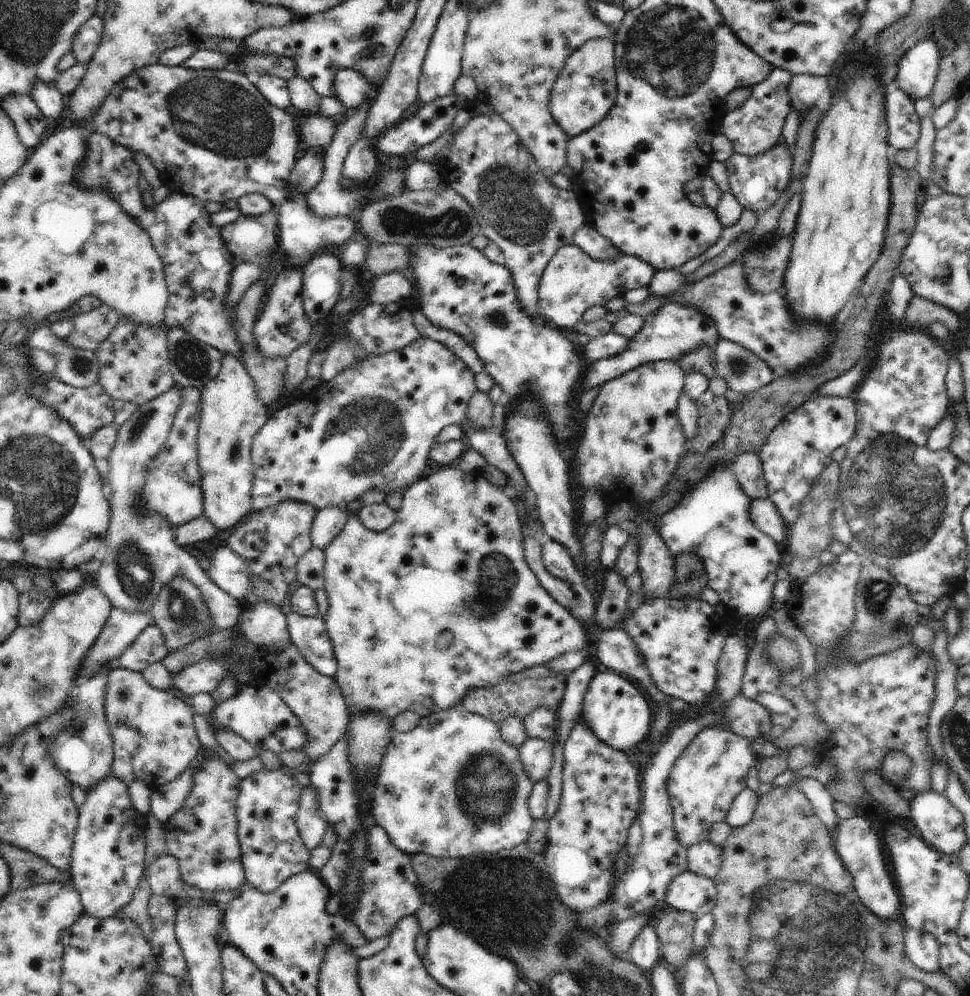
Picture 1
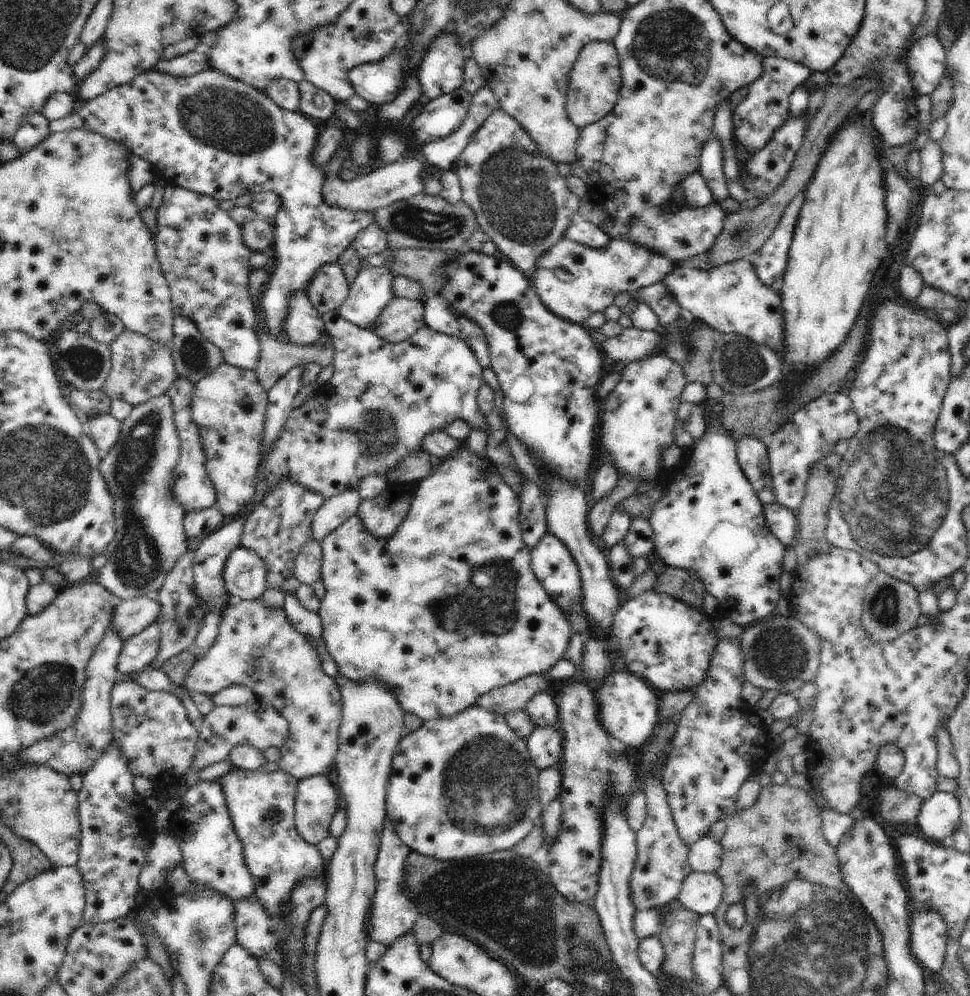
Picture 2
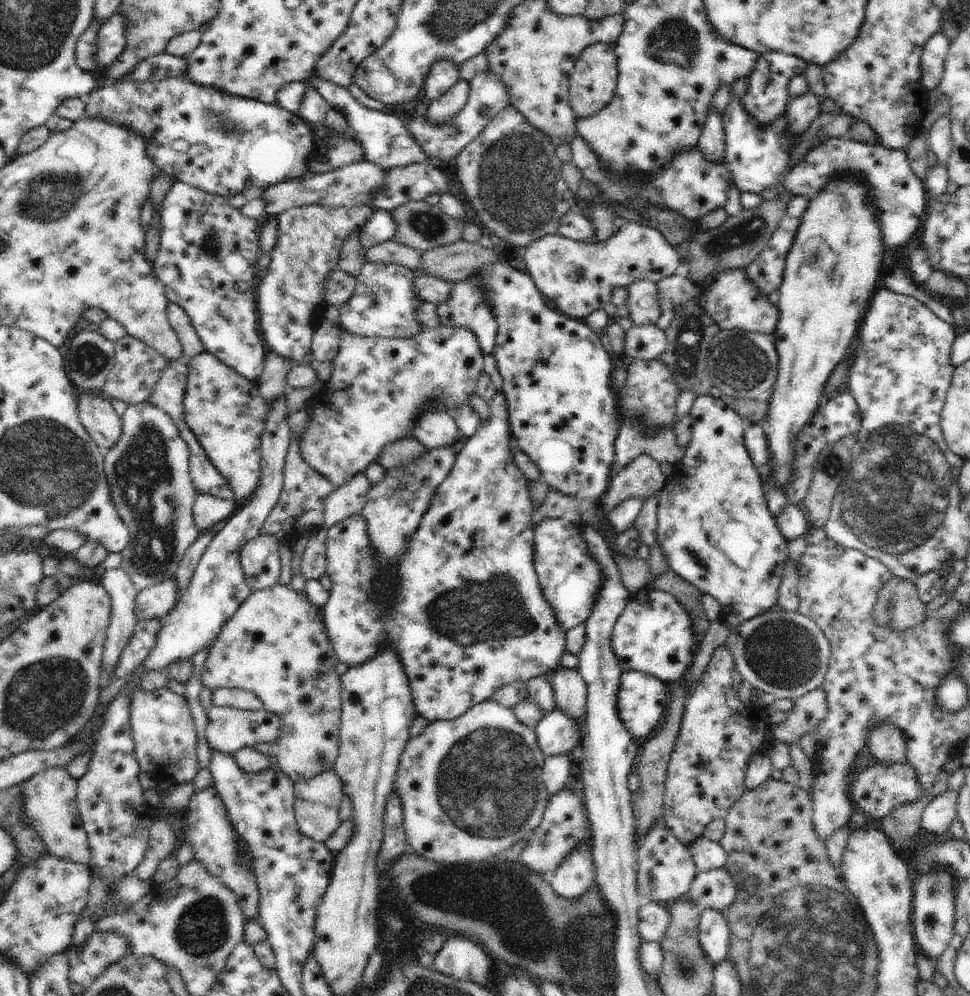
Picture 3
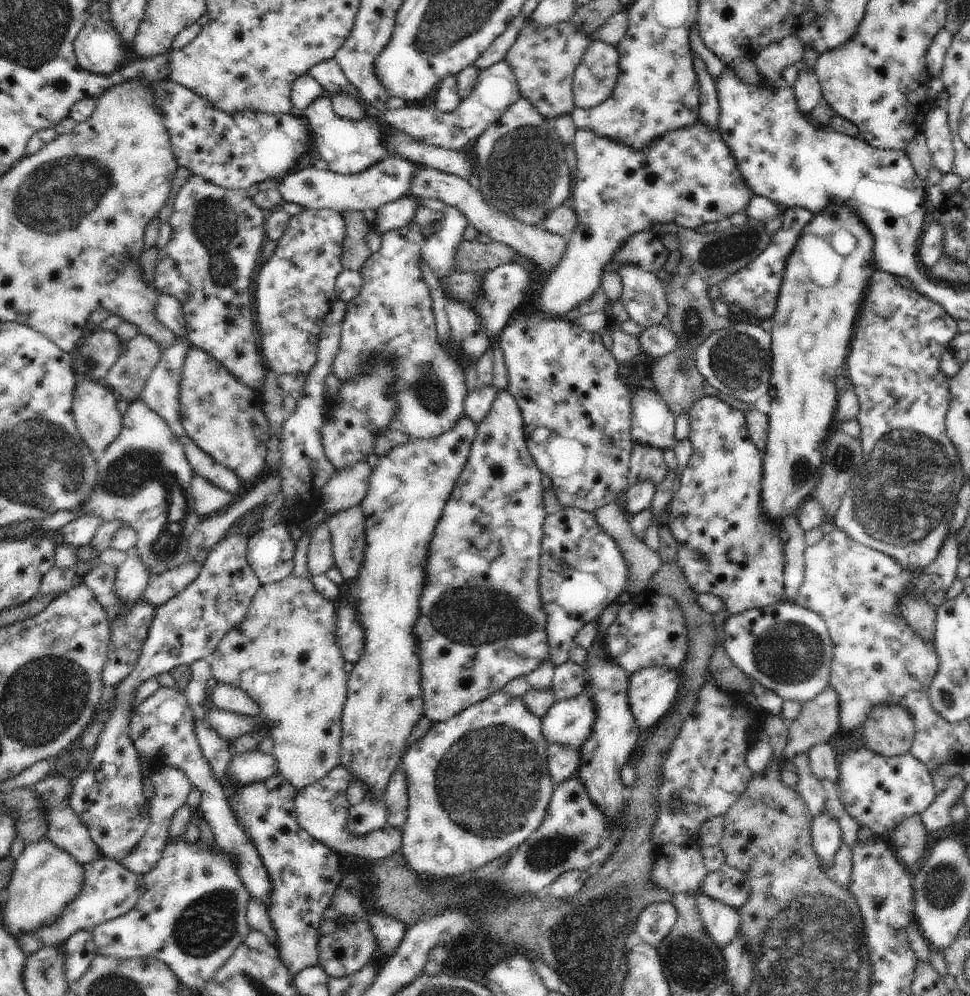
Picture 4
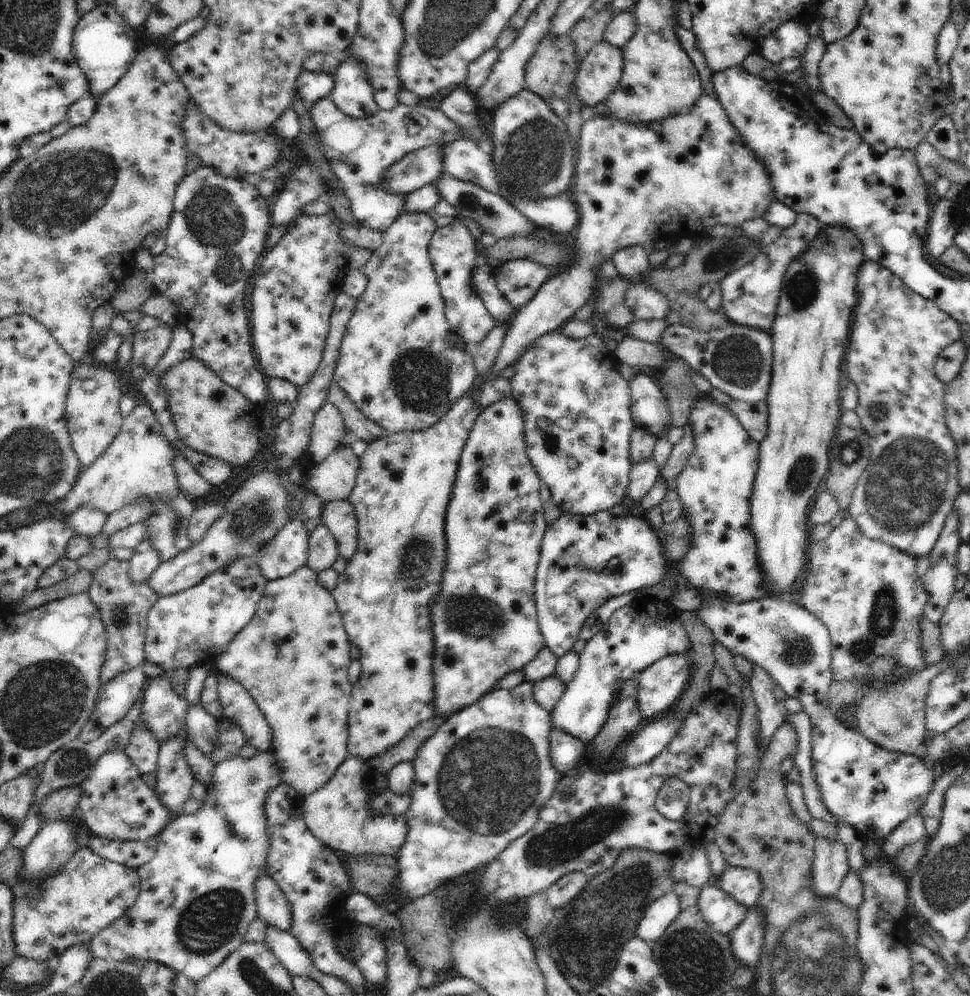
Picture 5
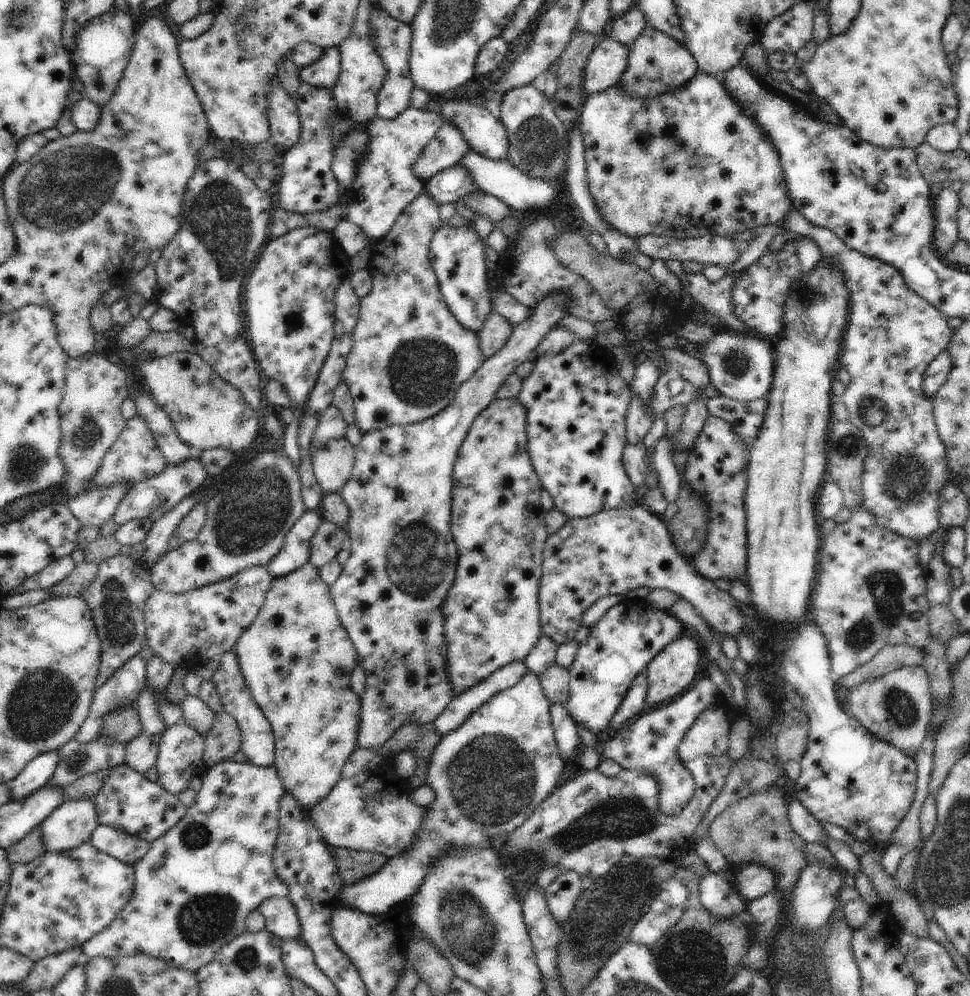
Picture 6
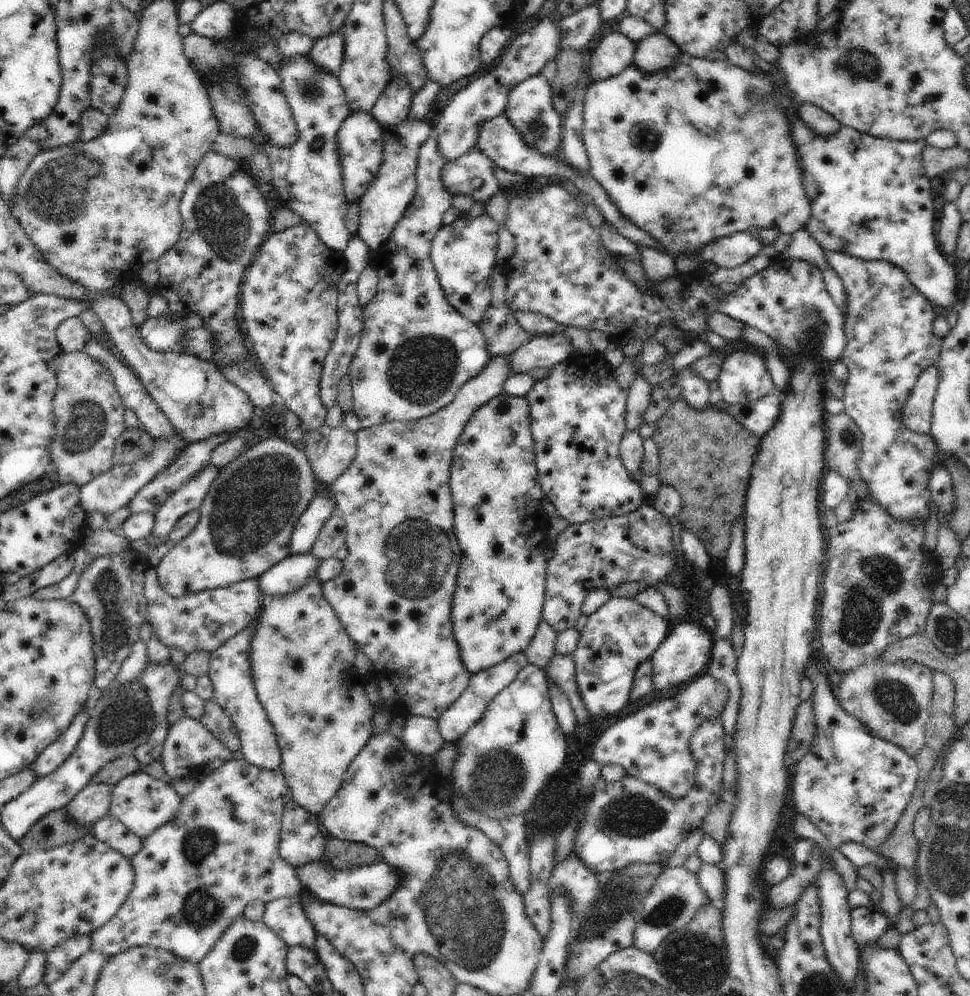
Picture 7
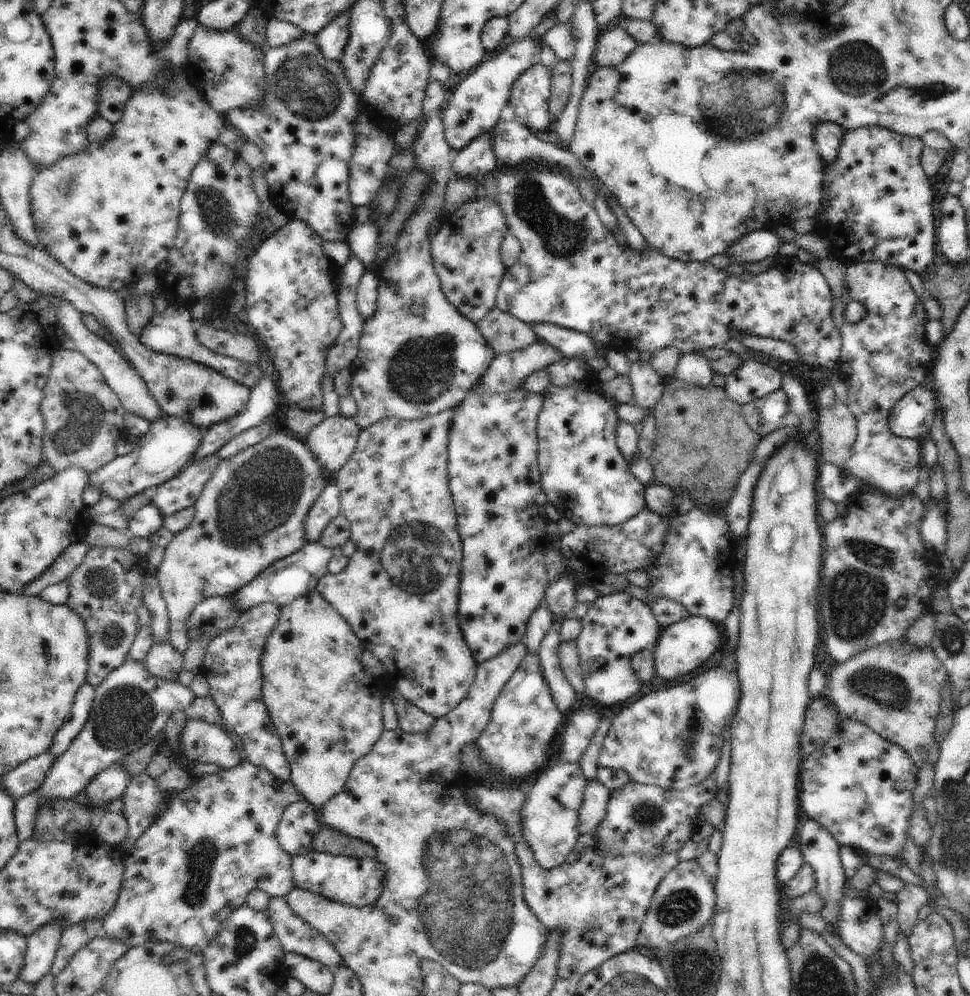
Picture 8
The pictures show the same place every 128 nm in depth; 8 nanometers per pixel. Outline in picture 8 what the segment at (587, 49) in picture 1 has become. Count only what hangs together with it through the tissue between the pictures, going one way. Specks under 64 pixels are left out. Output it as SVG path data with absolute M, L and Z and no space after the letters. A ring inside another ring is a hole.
M622 25L613 30L603 31L598 37L594 51L594 68L616 68L636 48L638 48L638 43L622 28Z

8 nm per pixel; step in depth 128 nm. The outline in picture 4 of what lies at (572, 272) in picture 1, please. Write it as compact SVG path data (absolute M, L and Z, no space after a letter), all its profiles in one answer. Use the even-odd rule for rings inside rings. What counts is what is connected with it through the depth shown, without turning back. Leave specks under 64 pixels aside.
M432 167L416 168L414 176L412 176L412 184L410 190L406 194L408 198L418 198L425 201L426 199L436 199L445 202L447 206L454 206L462 211L466 216L469 224L473 224L480 234L491 236L494 242L504 243L514 248L520 256L524 256L536 264L539 271L550 276L554 272L554 268L558 268L558 264L562 262L568 240L563 236L548 232L535 226L526 226L516 218L510 218L502 212L498 212L496 208L492 208L492 204L488 204L482 196L482 192L477 187L472 186L466 179L442 172ZM652 230L636 232L618 248L612 259L606 262L604 270L619 274L618 270L622 268L622 264L632 264L656 274L664 268L671 253L664 245L662 235Z

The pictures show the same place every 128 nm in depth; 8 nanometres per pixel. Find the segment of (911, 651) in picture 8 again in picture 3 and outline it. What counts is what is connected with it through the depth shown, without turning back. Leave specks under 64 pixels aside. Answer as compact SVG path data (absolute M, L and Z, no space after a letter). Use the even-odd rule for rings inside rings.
M882 722L870 732L868 750L882 764L898 764L907 759L904 734L890 722Z

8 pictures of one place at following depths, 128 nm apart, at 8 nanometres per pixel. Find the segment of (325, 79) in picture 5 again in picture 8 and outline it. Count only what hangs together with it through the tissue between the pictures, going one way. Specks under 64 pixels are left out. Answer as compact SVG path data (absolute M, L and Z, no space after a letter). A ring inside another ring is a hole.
M344 12L314 35L314 41L320 48L322 56L326 60L342 60L344 49L350 36L349 33L350 13Z

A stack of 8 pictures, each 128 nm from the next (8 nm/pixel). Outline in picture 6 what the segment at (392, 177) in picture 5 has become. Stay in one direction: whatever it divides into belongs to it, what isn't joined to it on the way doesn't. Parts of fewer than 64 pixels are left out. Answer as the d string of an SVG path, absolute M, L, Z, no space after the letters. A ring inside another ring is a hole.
M444 120L437 136L422 150L412 172L420 182L428 182L438 172L454 166L468 150L471 148L462 138L462 132L452 122Z

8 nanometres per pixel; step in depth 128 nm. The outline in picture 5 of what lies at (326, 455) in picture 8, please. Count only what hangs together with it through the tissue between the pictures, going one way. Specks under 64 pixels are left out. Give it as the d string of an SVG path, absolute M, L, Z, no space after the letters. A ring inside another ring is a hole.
M342 446L310 470L304 488L318 497L323 507L328 502L348 500L356 486L358 472L360 458L351 448Z

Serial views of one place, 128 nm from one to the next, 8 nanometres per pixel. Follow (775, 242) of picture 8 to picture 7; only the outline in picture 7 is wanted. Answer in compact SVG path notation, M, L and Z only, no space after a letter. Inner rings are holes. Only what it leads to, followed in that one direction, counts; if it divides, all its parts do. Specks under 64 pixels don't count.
M745 231L708 244L697 258L702 262L712 262L719 268L734 269L755 258L763 246L755 233Z

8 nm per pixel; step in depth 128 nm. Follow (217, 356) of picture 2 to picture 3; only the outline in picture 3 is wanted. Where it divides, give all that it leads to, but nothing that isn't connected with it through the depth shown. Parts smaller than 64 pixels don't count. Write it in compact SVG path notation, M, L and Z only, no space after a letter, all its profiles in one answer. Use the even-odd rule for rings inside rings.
M169 302L166 312L168 312L168 322L170 322L170 326L178 335L183 348L182 356L180 356L179 360L182 361L182 364L188 366L194 356L204 354L204 352L208 352L208 350L204 348L202 340L198 338L194 326L192 322L190 322L190 317L184 312L183 308L180 308L178 304Z

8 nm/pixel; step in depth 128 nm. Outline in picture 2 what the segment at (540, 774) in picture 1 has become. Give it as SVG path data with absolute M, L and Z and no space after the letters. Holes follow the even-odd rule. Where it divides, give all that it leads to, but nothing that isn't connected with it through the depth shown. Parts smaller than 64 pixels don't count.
M535 728L526 739L526 748L534 766L542 772L554 765L559 765L563 748L564 735L557 728Z

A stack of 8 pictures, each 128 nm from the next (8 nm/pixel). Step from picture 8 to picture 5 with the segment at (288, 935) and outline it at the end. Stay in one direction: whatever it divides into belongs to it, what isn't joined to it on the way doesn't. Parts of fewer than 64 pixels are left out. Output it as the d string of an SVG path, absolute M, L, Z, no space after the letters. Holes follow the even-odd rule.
M266 872L256 880L257 916L278 930L288 932L292 924L290 904L276 881Z

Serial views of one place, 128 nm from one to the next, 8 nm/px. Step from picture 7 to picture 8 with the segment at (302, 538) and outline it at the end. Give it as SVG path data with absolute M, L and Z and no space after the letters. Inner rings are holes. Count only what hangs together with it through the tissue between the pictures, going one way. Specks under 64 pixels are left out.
M336 483L329 484L306 514L304 540L310 544L318 542L324 528L328 526L328 522L340 514L340 490Z

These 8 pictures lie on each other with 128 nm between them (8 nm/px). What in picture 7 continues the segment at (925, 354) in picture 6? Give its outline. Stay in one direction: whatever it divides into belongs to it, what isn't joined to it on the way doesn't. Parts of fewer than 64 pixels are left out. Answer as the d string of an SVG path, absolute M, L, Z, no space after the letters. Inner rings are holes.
M825 251L825 259L828 265L832 267L838 273L840 280L844 283L844 289L846 293L846 307L844 313L844 326L843 331L847 339L846 349L843 350L841 357L842 363L846 365L850 376L845 381L845 394L842 402L844 403L844 412L847 416L850 416L851 420L860 428L860 433L862 436L861 441L861 454L857 461L857 470L860 478L868 484L870 492L872 492L872 500L877 504L882 506L883 510L886 510L890 516L898 521L920 521L925 522L928 518L929 510L928 504L931 501L931 492L928 489L928 481L930 480L930 475L932 471L941 466L941 455L939 454L934 440L931 438L930 434L922 435L919 433L911 432L904 427L901 422L901 409L904 404L908 401L914 386L917 384L918 378L922 375L922 372L933 366L938 361L942 338L934 336L932 332L932 323L934 322L937 315L932 310L928 300L910 283L910 280L906 277L906 274L895 266L893 263L876 260L876 261L866 261L858 259L857 257L847 256L842 252L831 252Z

